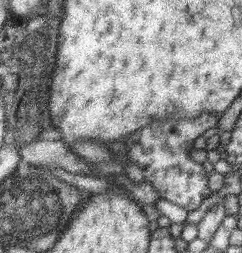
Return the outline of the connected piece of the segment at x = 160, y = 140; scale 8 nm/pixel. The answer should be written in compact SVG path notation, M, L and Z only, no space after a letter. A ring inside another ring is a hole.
M205 112L190 120L186 118L165 120L165 122L151 120L149 126L129 136L126 142L126 155L141 168L145 181L153 185L159 198L165 198L187 209L187 212L191 212L199 208L201 202L210 196L208 174L201 163L189 157L189 152L193 150L193 143L199 136L218 125L218 118L218 116ZM133 140L139 140L139 142L133 142Z

